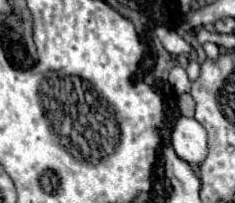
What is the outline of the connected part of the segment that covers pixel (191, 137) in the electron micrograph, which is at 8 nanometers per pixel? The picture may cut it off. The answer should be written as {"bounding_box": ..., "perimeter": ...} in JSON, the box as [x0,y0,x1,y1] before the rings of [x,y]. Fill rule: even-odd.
{"bounding_box":[172,117,208,165],"perimeter":[[[180,117],[172,129],[172,147],[188,165],[200,165],[208,155],[206,129],[196,119]]]}

